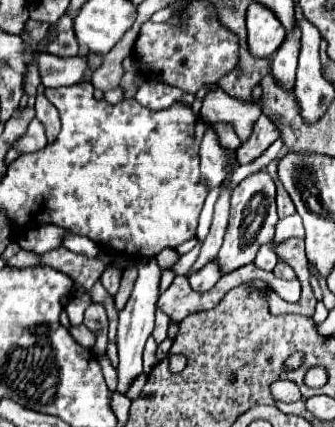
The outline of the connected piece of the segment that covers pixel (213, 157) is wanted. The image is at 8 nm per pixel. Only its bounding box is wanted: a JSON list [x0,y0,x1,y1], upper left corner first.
[199,127,235,189]

